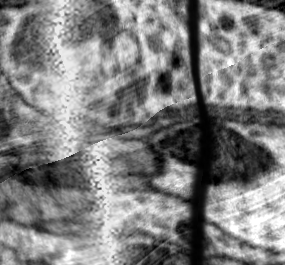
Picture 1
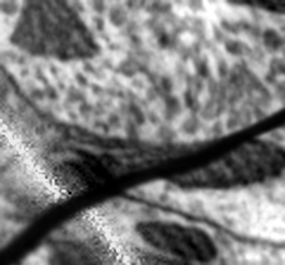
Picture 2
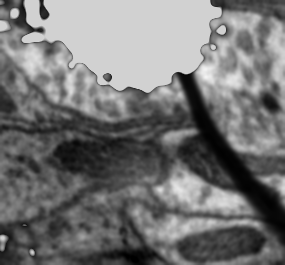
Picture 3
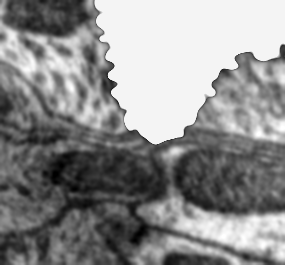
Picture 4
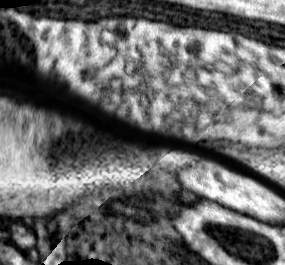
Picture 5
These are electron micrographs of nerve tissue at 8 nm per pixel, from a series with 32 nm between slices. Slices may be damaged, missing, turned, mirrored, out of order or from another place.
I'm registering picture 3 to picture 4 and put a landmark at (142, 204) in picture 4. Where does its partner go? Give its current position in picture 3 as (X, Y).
(162, 186)

